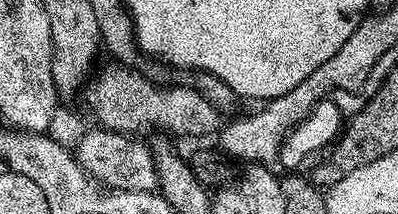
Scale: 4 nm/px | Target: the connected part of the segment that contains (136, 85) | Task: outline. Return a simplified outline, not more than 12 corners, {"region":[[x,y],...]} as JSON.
{"region":[[120,63],[83,86],[100,128],[213,135],[223,117],[195,88],[152,85]]}

